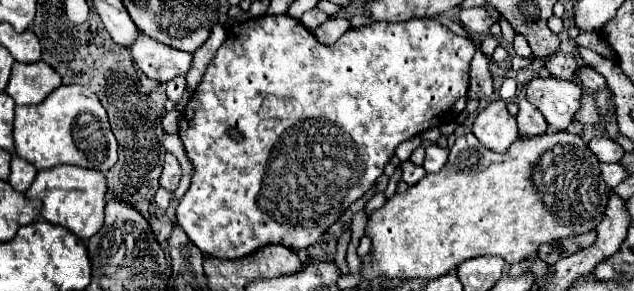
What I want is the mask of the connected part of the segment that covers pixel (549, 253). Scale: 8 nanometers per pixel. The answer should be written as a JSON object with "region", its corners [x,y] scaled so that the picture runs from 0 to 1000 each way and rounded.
{"region":[[[940,790],[934,797],[924,797],[924,804],[915,804],[915,811],[902,811],[902,818],[890,818],[890,825],[880,825],[880,832],[868,832],[868,838],[855,838],[845,866],[845,880],[852,893],[858,893],[861,907],[874,914],[883,887],[893,887],[918,852],[927,852],[934,845],[940,825]]]}

